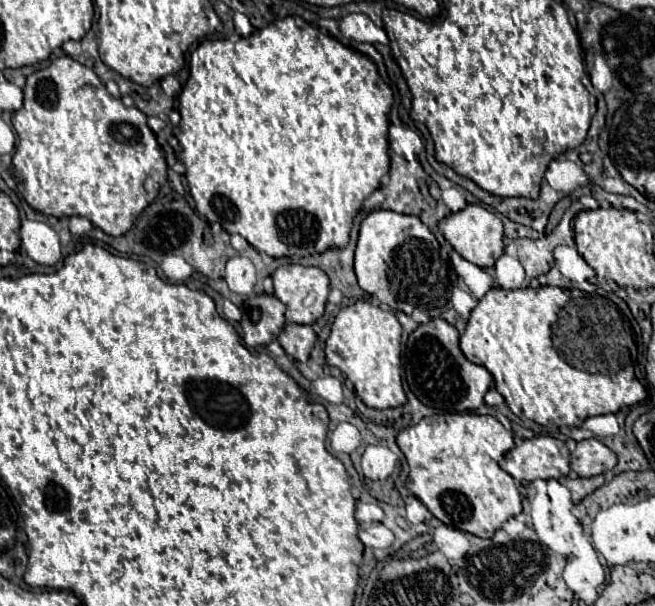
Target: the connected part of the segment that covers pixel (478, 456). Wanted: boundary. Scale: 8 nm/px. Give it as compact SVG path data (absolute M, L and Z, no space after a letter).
M470 411L420 419L416 425L406 427L396 435L396 443L406 455L410 467L406 489L414 493L444 525L492 539L506 519L516 517L522 511L518 483L486 455L486 445L498 445L502 447L498 451L508 451L508 435L512 433L494 417Z

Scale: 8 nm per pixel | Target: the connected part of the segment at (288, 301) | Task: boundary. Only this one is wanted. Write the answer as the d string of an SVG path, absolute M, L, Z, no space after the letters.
M282 265L272 273L272 281L274 281L274 295L286 305L286 323L310 325L324 313L330 281L322 269L304 265Z

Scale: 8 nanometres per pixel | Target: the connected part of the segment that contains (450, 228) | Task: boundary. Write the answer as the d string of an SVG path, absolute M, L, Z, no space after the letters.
M468 205L468 207L464 207L464 209L458 211L458 213L450 213L448 217L444 217L444 219L440 221L438 229L440 229L442 237L444 237L466 261L470 261L470 263L474 263L474 265L478 265L478 267L484 267L484 269L492 267L492 265L496 263L496 259L504 253L504 243L502 243L502 239L504 239L504 229L502 229L502 221L500 221L494 213L486 211L486 209L480 207L480 205Z

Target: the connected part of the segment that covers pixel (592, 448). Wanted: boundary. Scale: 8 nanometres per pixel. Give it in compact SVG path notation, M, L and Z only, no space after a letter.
M594 437L580 441L574 453L570 455L570 469L578 477L602 475L614 469L614 465L616 465L616 453Z

